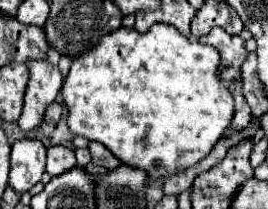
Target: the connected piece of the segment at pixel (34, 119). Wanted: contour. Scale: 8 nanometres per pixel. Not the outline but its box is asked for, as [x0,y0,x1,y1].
[18,61,62,131]

